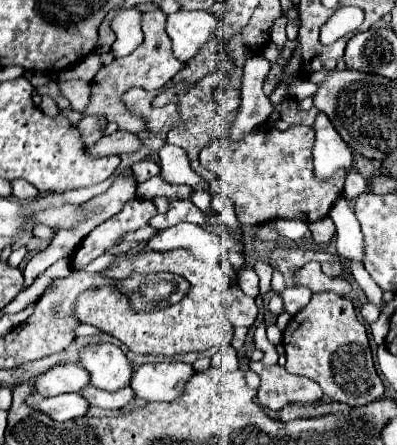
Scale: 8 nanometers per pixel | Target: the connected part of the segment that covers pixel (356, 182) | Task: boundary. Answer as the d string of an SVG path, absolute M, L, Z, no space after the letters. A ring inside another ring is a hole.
M354 172L347 175L344 188L343 195L348 199L355 199L361 193L364 193L368 187L362 187L362 179L360 176L355 176Z

